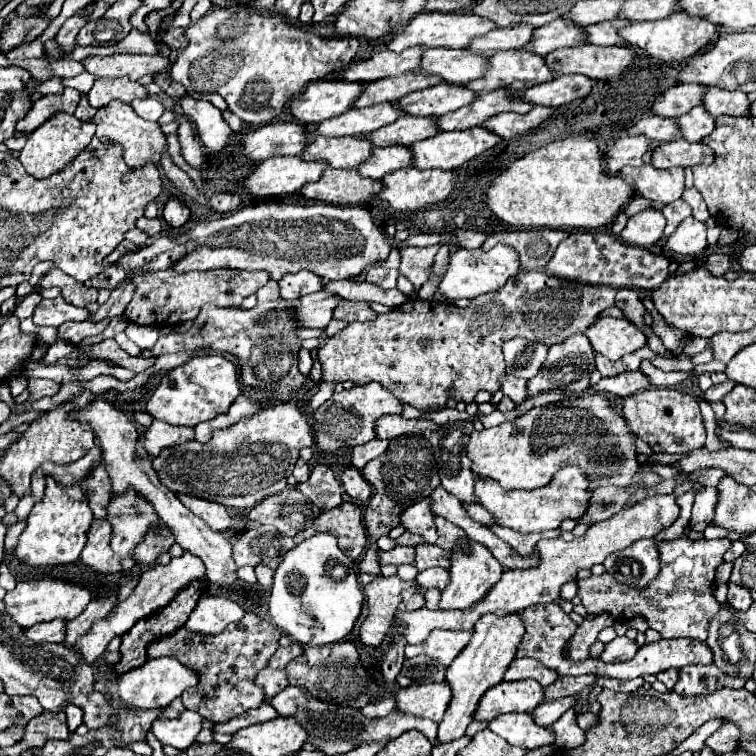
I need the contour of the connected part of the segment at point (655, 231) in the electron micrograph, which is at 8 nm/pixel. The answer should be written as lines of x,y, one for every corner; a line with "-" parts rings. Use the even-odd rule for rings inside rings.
645,209
629,217
625,229
621,231
621,237
625,239
625,243
635,247
651,247
663,237
663,227
665,217
661,215
661,211

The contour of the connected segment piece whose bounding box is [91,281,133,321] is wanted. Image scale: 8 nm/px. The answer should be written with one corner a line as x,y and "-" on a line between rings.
125,281
121,287
113,289
109,301
105,305
101,305
99,311
95,315
91,315
91,319
93,321
101,321
101,319
113,319
117,315
123,315
125,307
127,307
127,303
131,299
131,295
133,295
133,283

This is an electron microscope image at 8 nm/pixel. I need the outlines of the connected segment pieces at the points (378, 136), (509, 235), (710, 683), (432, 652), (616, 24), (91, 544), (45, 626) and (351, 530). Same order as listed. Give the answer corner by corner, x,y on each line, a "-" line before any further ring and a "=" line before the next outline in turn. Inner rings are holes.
401,115
391,125
385,125
381,129
371,131
361,137
371,141
375,147
389,147
389,145
409,145
409,143
415,143
421,139
429,139
435,133
439,133
435,119
=
529,229
529,231
501,231
489,237
489,241
499,241
517,249
523,271
543,269
553,257
557,245
567,237
567,231
553,229
=
689,665
683,667
679,673
679,681
675,685
675,693
679,695
707,695
721,687
733,687
741,689
745,685
747,677
743,675
727,675
719,671
717,665
=
437,629
437,631
431,631
431,635
421,645
407,645
405,657
415,657
415,655
425,653
425,655
441,661
445,667
449,667
453,663
453,659
465,649
471,635
473,635
473,631
=
611,19
611,21
601,21
601,23
595,23
595,25
589,25
589,27
583,29
587,33
585,43
601,45
601,47
607,47
607,45
623,45
623,39
617,35
617,31
621,27
625,27
627,23
629,21
=
95,519
87,533
87,543
81,551
81,561
101,573
121,571
121,559
109,547
111,535
111,523
107,519
=
53,619
49,623
37,623
29,629
25,629
25,635
37,643
49,641
49,643
63,643
65,641
65,629
67,621
65,619
=
345,501
341,507
335,507
333,511
323,511
313,521
311,529
297,533
293,539
295,539
295,543
301,543
301,539
307,539
321,531
335,535
339,539
341,551
345,555
349,555
351,559
357,559
359,555
363,555
365,545
367,545
367,535
365,535
359,505

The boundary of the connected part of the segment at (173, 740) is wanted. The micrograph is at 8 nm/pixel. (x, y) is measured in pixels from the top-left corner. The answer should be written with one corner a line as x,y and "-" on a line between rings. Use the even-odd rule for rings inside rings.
185,709
177,719
157,719
151,727
155,737
161,743
167,743
179,751
185,751
193,745
197,733
201,731
203,717
197,711

